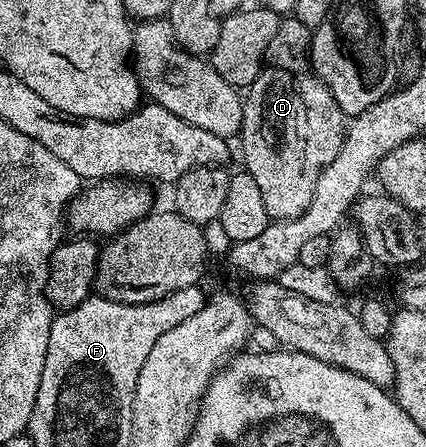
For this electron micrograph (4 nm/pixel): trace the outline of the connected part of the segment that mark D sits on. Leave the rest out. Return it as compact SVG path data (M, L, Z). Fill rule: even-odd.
M267 66L256 77L256 81L251 83L244 95L242 105L242 129L240 132L240 140L242 139L242 155L246 158L244 169L252 177L252 181L256 181L256 185L260 188L261 195L264 196L264 209L268 209L271 220L295 219L300 217L300 213L304 213L308 209L308 205L312 205L312 197L316 193L316 185L320 181L320 175L324 173L324 169L334 158L336 153L340 153L342 148L342 138L346 135L348 126L347 116L342 114L340 105L336 105L336 97L332 97L332 93L327 87L320 82L317 75L313 73L288 73L279 67Z

